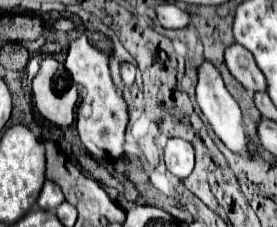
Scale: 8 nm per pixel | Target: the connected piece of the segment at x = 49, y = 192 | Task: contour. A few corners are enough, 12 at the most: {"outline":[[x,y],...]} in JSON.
{"outline":[[45,181],[37,205],[55,211],[63,203],[63,191]]}

